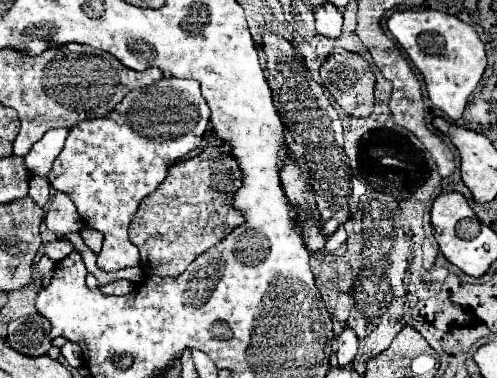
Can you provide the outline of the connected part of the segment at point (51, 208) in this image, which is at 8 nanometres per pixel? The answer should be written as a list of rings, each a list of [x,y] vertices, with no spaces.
[[[55,193],[55,197],[47,205],[45,225],[47,225],[47,229],[51,229],[59,237],[63,233],[71,233],[71,231],[81,231],[83,229],[83,221],[79,219],[77,209],[75,209],[73,201],[69,199],[69,195]]]

